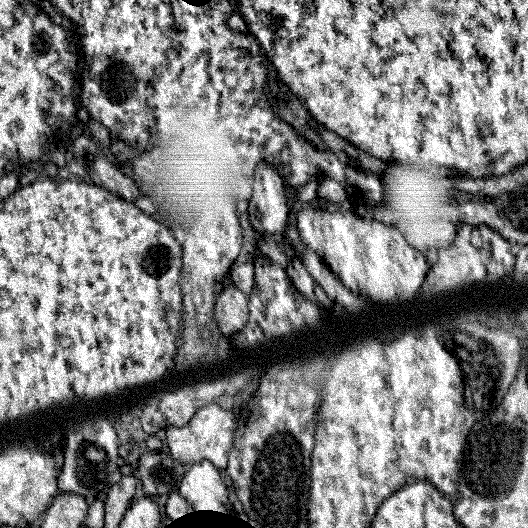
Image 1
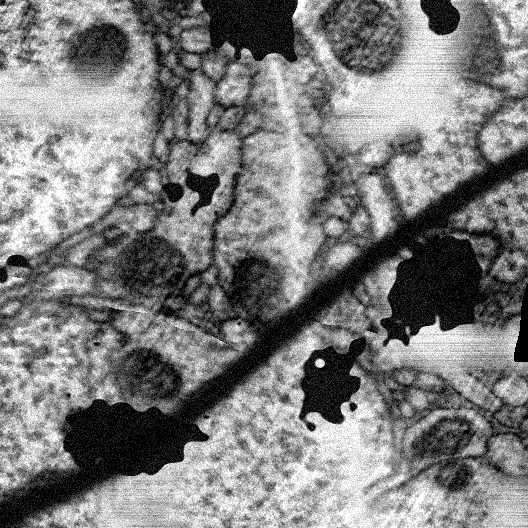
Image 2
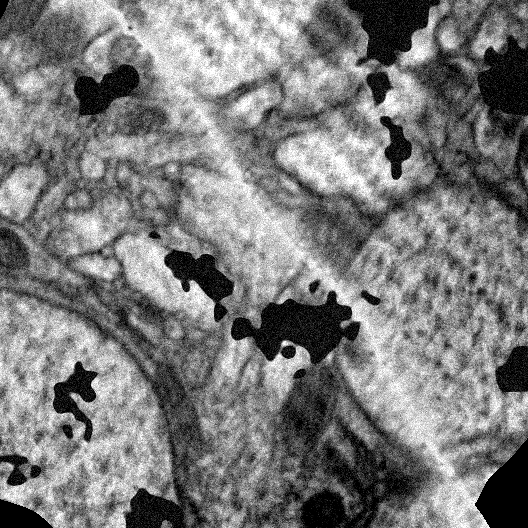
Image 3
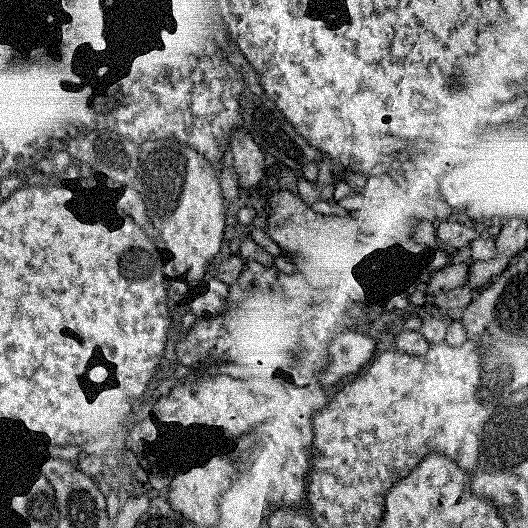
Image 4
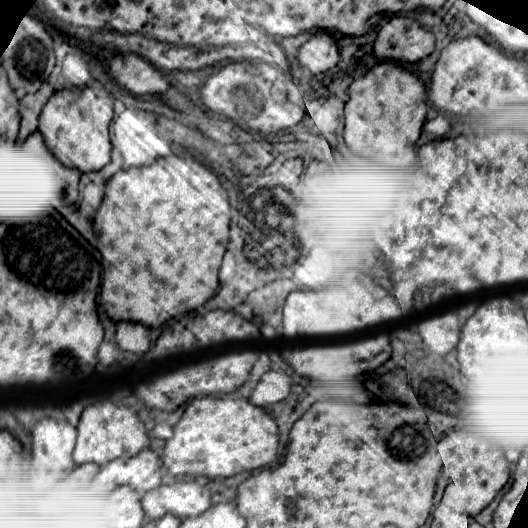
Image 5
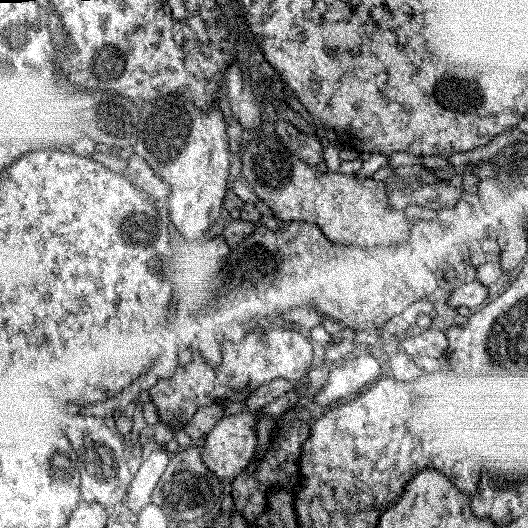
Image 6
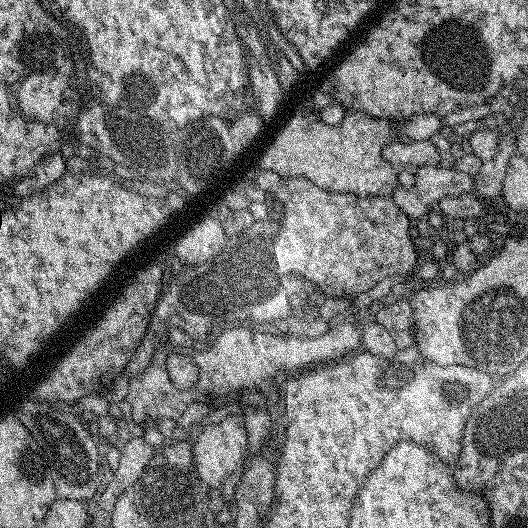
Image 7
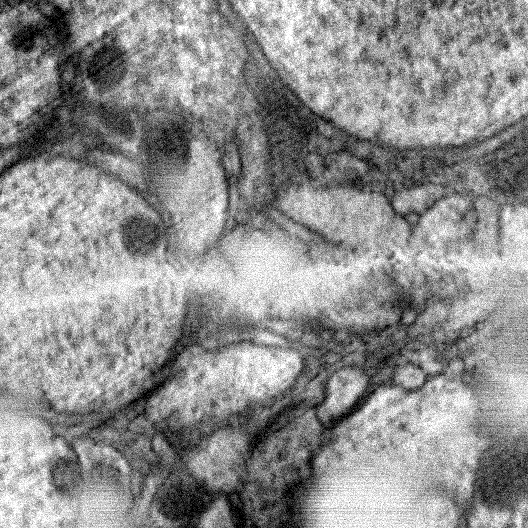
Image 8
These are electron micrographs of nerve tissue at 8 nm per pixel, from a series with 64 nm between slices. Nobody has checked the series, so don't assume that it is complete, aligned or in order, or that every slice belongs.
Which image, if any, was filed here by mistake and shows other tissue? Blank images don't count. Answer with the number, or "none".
5

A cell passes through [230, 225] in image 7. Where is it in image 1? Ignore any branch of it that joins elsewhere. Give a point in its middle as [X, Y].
[242, 278]

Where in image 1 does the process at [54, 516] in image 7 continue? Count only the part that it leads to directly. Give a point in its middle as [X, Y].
[64, 520]

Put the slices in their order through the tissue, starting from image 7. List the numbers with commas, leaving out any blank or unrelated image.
7, 2, 6, 4, 8, 3, 1

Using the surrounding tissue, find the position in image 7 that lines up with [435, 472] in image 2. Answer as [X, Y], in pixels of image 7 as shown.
[33, 450]

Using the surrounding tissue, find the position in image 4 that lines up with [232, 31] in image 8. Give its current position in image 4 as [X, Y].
[228, 63]

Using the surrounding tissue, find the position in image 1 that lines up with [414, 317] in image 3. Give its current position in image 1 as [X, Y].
[100, 295]

